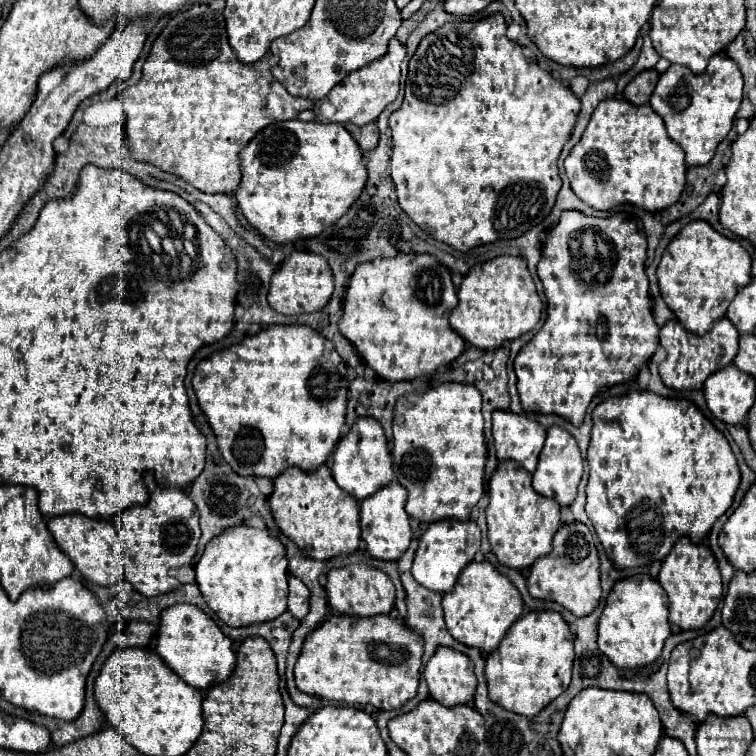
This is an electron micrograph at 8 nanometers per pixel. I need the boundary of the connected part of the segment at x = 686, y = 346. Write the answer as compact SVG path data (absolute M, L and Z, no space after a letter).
M720 318L706 334L700 336L686 330L678 320L668 320L660 332L660 346L666 350L666 358L658 366L662 382L676 390L700 390L712 372L734 360L738 352L738 330L728 322L728 318Z

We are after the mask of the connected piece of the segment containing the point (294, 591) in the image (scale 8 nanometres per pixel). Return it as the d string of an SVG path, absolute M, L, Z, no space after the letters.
M290 576L288 578L290 584L290 594L288 594L288 612L292 612L292 616L296 616L298 620L302 620L308 614L308 600L310 600L310 590L306 588L306 584L302 584L300 578Z

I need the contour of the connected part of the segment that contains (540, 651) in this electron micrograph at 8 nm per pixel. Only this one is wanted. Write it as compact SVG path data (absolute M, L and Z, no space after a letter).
M532 610L524 614L508 636L500 642L500 648L492 650L486 658L486 682L488 698L516 714L536 716L546 704L558 698L570 686L574 660L574 634L560 612Z

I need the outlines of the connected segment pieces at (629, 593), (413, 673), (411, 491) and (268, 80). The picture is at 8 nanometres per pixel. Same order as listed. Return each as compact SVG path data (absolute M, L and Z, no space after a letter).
M634 574L618 580L608 598L598 622L598 646L616 668L640 668L654 662L666 638L670 636L668 598L658 580L646 574Z
M334 614L328 620L324 620L316 630L312 630L310 636L306 636L302 652L294 666L296 686L306 694L320 696L330 702L342 702L350 706L374 706L376 710L394 710L416 696L422 654L424 642L420 640L420 634L408 628L402 620L394 620L388 614L372 618Z
M444 382L426 392L410 392L396 402L394 408L394 474L396 480L408 490L406 512L422 522L438 522L444 518L468 520L470 510L484 494L484 466L486 466L486 440L484 418L480 412L482 396L474 384Z
M194 4L192 8L178 12L154 42L144 62L140 82L118 96L126 112L126 138L132 158L176 174L202 192L234 194L240 182L238 152L254 134L276 120L292 120L300 110L312 108L310 100L290 96L284 86L274 80L270 66L270 58L254 64L238 62L228 44L222 14L210 10L208 4Z

